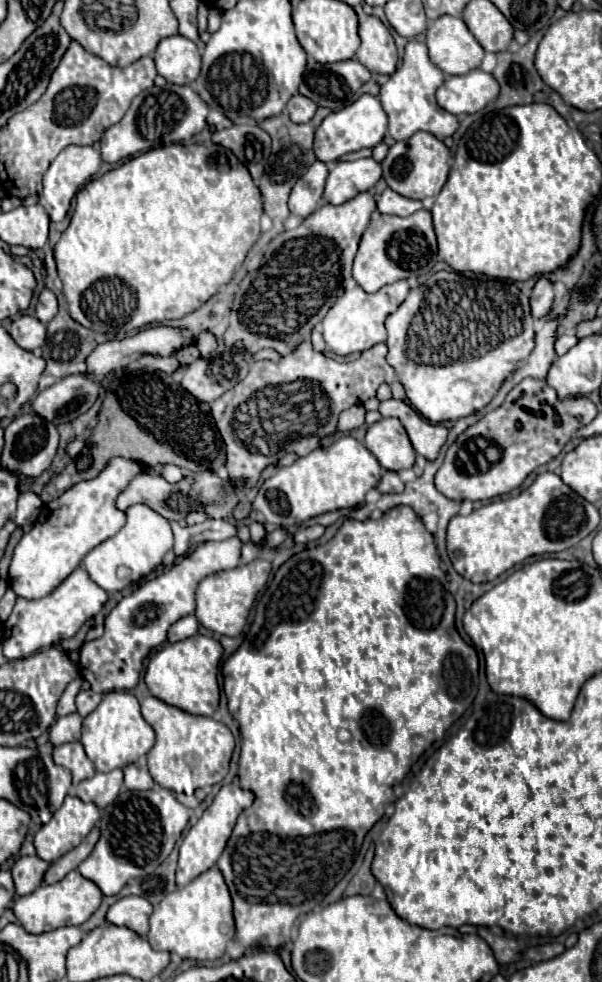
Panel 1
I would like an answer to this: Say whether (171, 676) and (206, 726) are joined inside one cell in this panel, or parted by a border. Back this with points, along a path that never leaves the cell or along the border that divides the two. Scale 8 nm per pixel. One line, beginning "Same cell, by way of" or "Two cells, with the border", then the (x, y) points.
Two cells, with the border (147, 693), (153, 694), (157, 699), (161, 699), (161, 701), (173, 705), (173, 707), (183, 709), (183, 711), (191, 713), (191, 715), (215, 716)

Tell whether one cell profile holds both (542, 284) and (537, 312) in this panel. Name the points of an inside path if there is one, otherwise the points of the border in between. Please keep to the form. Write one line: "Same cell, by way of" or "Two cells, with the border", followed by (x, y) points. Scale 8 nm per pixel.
Same cell, by way of (543, 303)

